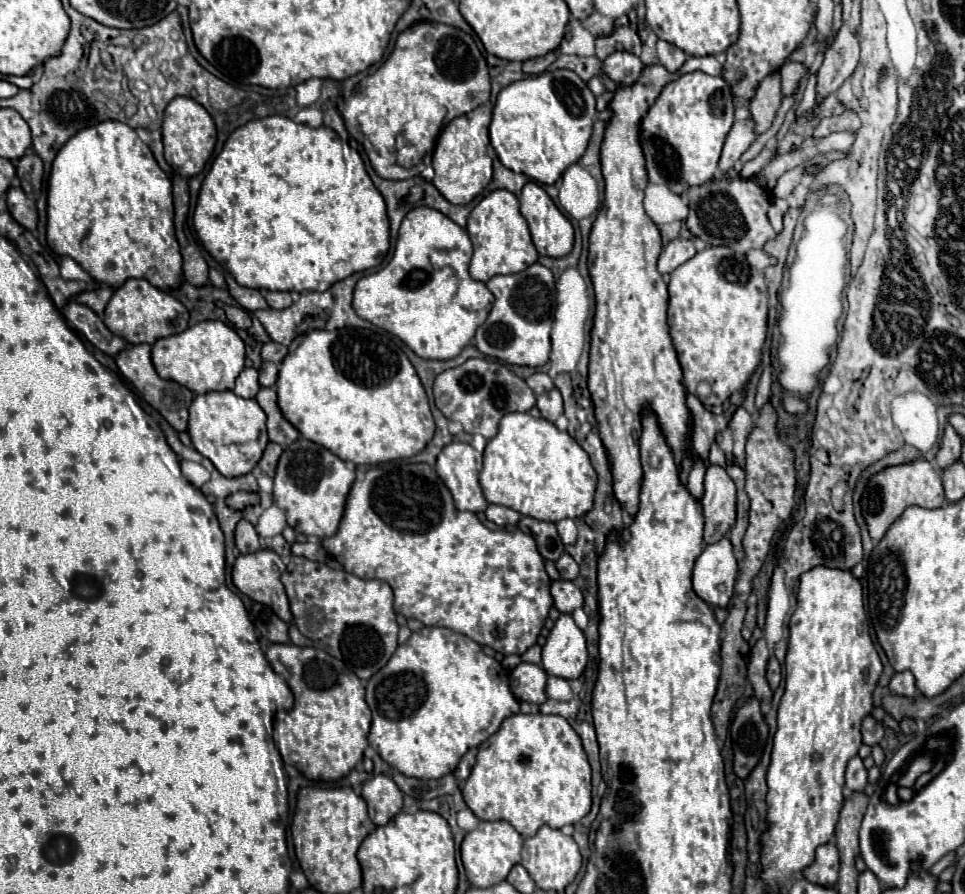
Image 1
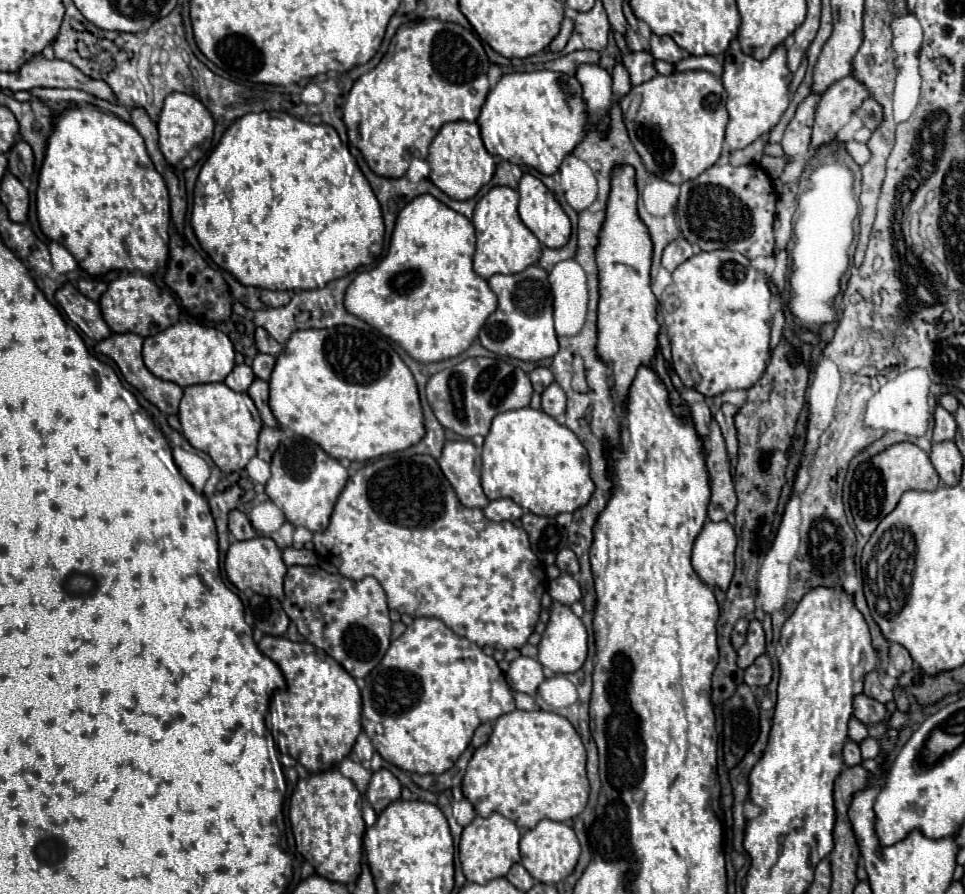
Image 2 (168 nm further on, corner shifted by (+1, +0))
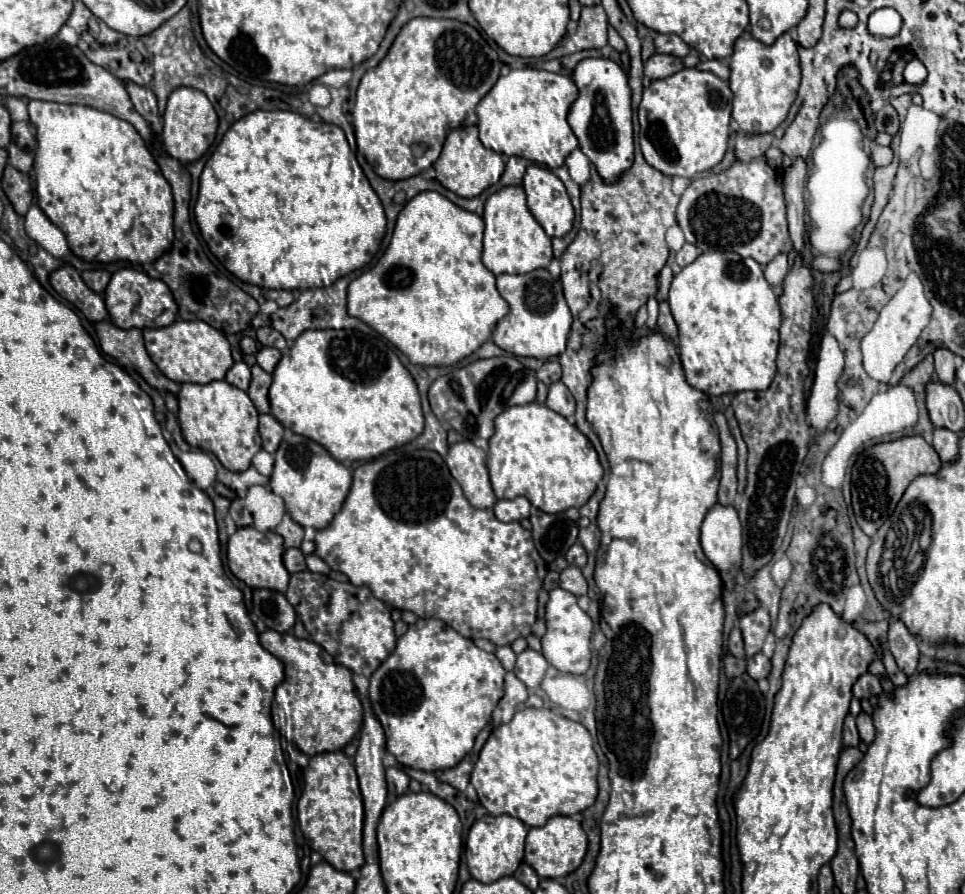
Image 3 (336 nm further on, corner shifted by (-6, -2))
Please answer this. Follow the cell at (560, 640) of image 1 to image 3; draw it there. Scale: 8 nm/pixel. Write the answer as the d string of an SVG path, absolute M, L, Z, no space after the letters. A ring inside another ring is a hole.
M562 588L550 590L550 600L546 604L546 634L542 638L542 654L544 658L566 674L584 674L590 668L590 640L592 640L592 620L580 610L576 604L576 596L568 594Z

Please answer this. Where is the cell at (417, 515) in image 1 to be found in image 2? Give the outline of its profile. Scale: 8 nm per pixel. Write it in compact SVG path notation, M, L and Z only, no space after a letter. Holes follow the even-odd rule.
M387 454L377 458L375 462L359 468L347 482L347 486L343 488L335 510L331 514L331 522L323 532L315 532L313 534L313 544L315 544L315 552L319 552L323 558L327 558L341 576L351 578L351 580L363 580L365 576L373 576L381 588L387 594L387 606L401 612L401 614L409 614L411 618L439 618L447 628L451 628L457 636L467 636L467 640L475 642L477 646L493 646L497 650L511 650L511 648L521 648L527 638L531 636L537 620L539 620L539 610L541 610L541 594L545 590L545 572L543 566L539 564L537 556L533 554L531 546L529 546L529 538L527 532L523 528L517 528L513 522L493 522L487 520L481 508L467 508L459 502L459 498L455 496L449 480L443 476L437 460L429 454L415 454L415 456L401 456L401 454Z

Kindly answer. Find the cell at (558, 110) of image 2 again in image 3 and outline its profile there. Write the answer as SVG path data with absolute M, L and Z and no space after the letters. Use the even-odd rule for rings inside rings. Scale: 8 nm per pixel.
M512 70L508 76L500 76L498 82L492 86L492 90L478 102L476 114L478 114L478 130L480 140L486 148L496 150L498 154L506 156L520 156L536 164L544 164L548 168L560 168L566 160L566 156L578 148L578 138L574 136L570 124L568 124L568 112L572 102L578 98L578 88L570 76L546 72L546 70Z

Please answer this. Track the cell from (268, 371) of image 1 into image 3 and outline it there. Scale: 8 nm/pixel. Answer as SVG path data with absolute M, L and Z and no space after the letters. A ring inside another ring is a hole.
M262 348L258 354L256 354L256 360L258 360L258 366L264 368L268 374L274 372L276 364L280 362L282 358L282 352L276 350L276 348Z

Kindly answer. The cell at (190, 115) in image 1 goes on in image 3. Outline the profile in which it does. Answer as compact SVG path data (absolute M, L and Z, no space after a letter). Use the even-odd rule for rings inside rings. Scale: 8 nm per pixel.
M178 88L170 94L164 112L164 132L162 132L164 150L168 152L168 156L180 160L182 164L196 162L212 146L216 130L218 130L218 116L204 92L194 88Z

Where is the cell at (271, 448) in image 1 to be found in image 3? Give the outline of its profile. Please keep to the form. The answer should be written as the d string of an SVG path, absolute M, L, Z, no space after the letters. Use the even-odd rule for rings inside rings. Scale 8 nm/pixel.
M260 414L260 436L262 436L262 448L272 454L272 452L276 452L276 448L282 442L284 428L274 416Z

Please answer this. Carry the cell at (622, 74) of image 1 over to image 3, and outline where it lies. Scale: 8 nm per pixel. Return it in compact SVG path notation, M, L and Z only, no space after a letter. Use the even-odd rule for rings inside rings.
M654 54L644 62L644 76L650 80L660 80L676 74L682 70L682 60L676 56L666 56L666 54Z

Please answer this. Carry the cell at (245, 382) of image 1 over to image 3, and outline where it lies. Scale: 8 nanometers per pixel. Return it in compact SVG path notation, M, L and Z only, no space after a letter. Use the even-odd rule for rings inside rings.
M236 362L232 366L232 370L228 370L228 374L226 374L226 382L230 382L232 386L236 386L240 390L248 390L250 380L252 380L250 368L244 362Z

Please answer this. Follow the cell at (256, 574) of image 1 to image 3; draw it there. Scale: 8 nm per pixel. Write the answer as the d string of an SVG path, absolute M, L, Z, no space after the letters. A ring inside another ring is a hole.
M238 528L228 540L228 568L250 588L268 588L276 592L286 592L290 572L282 562L282 536L276 532L258 532L256 528Z

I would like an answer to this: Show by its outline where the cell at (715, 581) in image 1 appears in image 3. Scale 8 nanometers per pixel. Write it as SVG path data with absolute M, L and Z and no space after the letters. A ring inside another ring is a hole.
M716 504L704 518L700 542L718 572L738 572L742 562L742 528L732 506Z

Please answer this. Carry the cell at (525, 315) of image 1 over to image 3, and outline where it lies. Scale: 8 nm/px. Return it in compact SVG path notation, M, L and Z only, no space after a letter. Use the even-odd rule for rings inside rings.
M538 268L528 274L500 274L496 276L500 296L510 304L510 312L498 320L492 340L496 346L514 356L554 358L566 350L572 316L562 294L562 284L548 270Z

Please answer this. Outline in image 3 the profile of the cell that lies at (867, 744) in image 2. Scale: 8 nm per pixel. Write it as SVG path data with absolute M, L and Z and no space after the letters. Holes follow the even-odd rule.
M862 712L862 714L856 718L856 726L858 726L858 732L860 732L860 740L862 740L866 746L870 746L870 744L874 742L874 738L876 738L876 728L874 728L874 724L872 724L872 718Z

